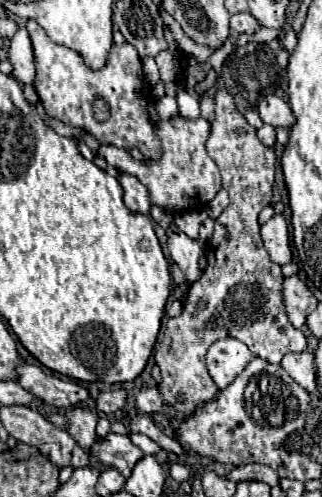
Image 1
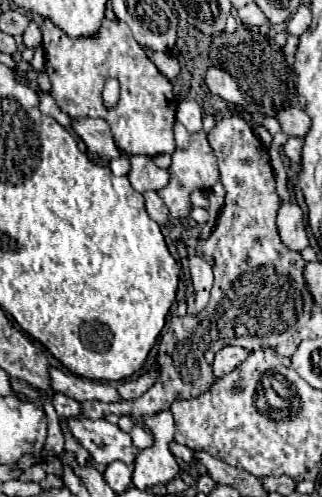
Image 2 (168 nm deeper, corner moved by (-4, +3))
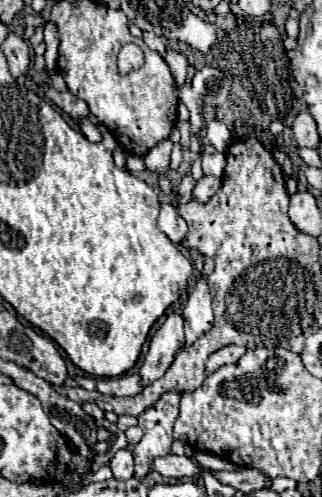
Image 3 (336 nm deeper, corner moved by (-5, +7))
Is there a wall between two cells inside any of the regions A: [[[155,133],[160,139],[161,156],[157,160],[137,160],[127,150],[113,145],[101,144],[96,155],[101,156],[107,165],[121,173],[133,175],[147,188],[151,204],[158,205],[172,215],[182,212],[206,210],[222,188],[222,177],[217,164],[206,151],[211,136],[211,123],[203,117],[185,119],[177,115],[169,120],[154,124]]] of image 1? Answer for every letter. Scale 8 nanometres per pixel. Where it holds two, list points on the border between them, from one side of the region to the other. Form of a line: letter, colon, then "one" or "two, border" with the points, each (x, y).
A: one

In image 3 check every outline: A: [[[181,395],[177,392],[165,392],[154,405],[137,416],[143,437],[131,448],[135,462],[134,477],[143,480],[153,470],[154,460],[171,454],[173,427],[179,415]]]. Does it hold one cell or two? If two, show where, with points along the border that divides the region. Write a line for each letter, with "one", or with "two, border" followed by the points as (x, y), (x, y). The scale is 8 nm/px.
A: one

